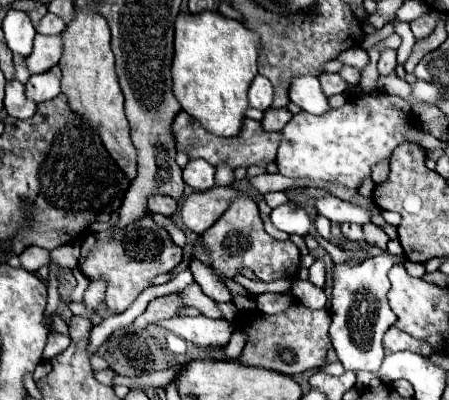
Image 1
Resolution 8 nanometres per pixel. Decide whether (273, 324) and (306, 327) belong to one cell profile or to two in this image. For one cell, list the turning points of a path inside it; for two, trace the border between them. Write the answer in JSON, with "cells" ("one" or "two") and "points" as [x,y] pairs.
{"cells":"one","points":[[289,329]]}

